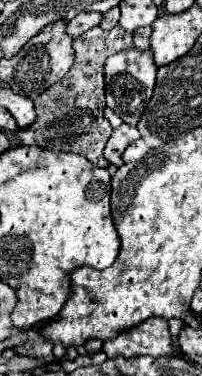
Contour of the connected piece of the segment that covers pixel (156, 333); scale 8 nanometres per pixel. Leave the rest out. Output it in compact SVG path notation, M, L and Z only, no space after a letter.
M151 317L131 329L125 329L115 339L103 343L105 355L117 357L137 357L137 355L151 355L161 357L171 353L171 335L167 321L159 317Z

